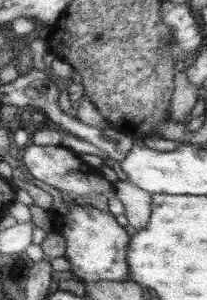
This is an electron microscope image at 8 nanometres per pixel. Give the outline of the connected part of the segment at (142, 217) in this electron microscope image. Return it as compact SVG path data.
M126 180L114 182L113 189L114 195L124 204L129 224L137 231L146 227L151 218L151 193Z

